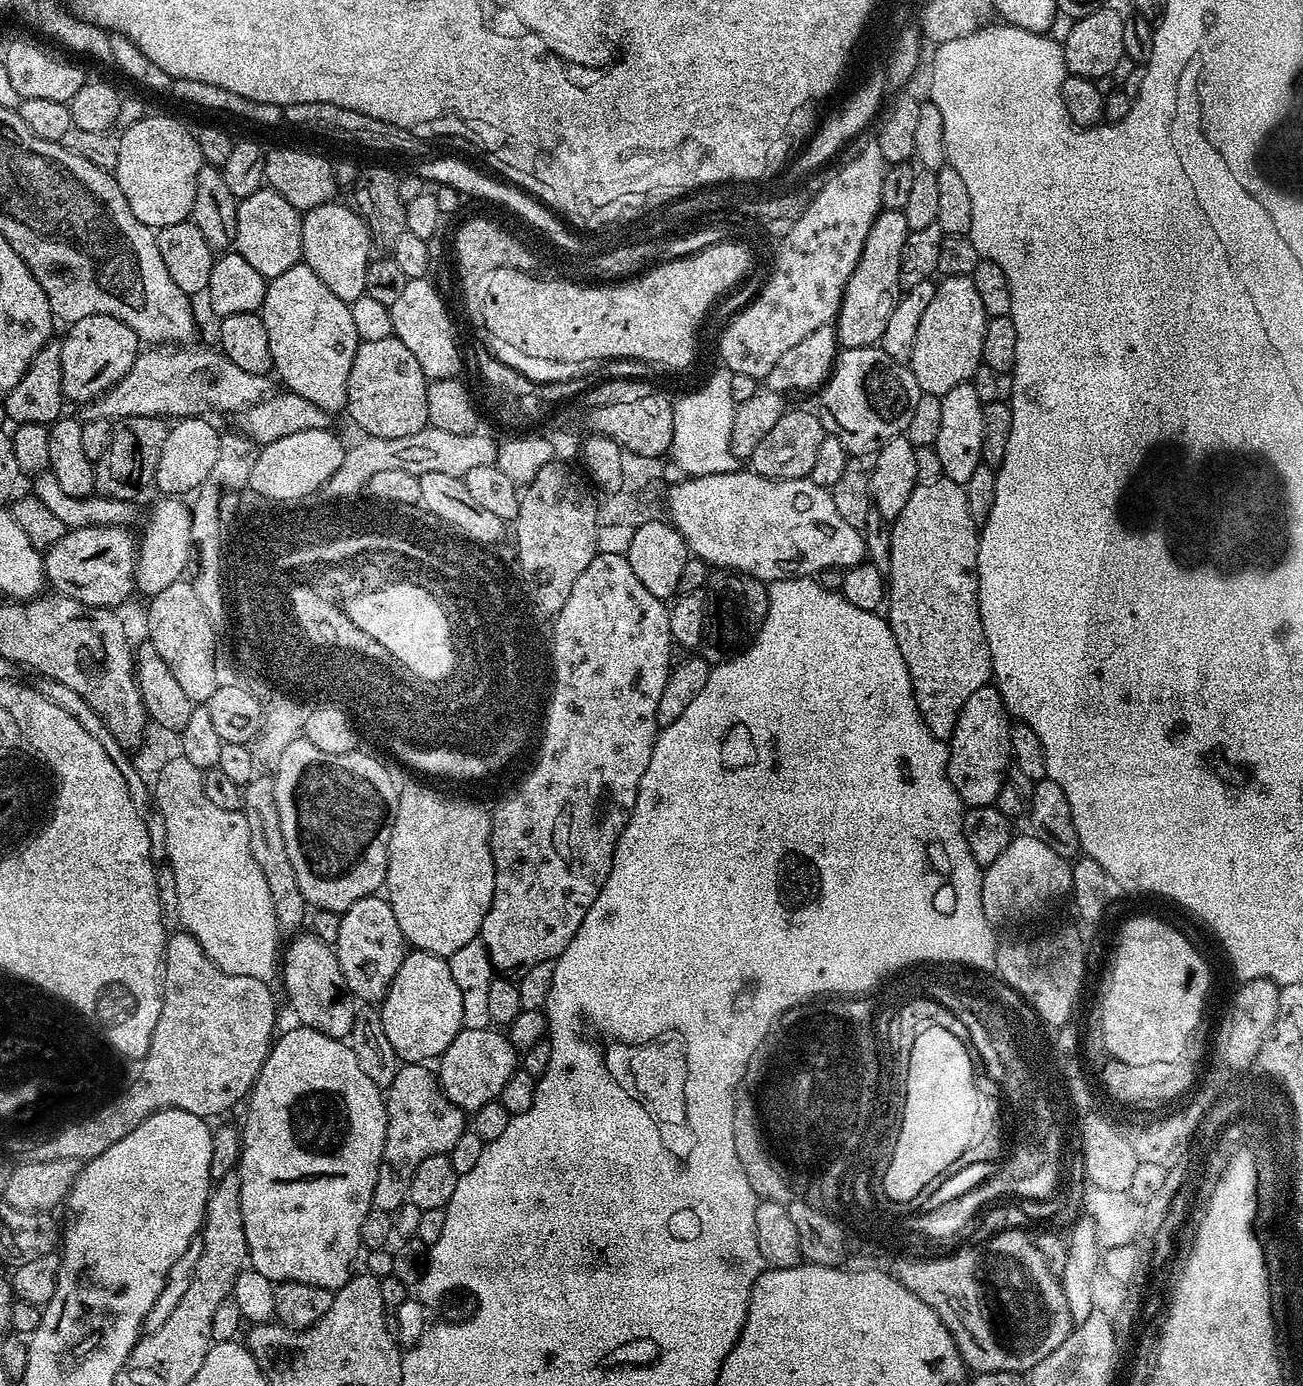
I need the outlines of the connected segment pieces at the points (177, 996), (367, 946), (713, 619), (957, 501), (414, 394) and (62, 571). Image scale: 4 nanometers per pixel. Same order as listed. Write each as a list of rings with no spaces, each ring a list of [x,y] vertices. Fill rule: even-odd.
[[[177,930],[167,937],[162,965],[162,1010],[150,1039],[150,1050],[139,1061],[131,1092],[116,1100],[112,1107],[100,1112],[87,1124],[96,1124],[100,1132],[130,1134],[146,1118],[167,1108],[186,1110],[195,1116],[213,1118],[228,1112],[243,1101],[256,1083],[260,1067],[274,1043],[276,1000],[267,983],[256,977],[240,977],[224,973],[208,956],[188,931]]]
[[[383,895],[367,896],[342,913],[334,945],[338,966],[349,993],[360,1002],[380,1002],[388,992],[398,966],[406,955],[406,941],[394,918],[394,910]]]
[[[716,570],[708,580],[708,621],[704,627],[704,642],[699,655],[709,666],[724,664],[740,655],[760,632],[768,609],[768,590],[765,581],[748,576],[745,572]]]
[[[943,478],[925,484],[917,483],[916,489],[910,494],[902,514],[891,525],[892,537],[890,538],[890,570],[886,580],[886,619],[892,628],[894,638],[902,650],[904,659],[904,671],[910,674],[912,679],[912,695],[916,697],[916,709],[922,714],[930,734],[934,734],[939,740],[947,741],[952,735],[958,714],[962,706],[966,706],[966,698],[974,694],[983,684],[993,679],[992,659],[990,658],[990,646],[986,642],[986,634],[980,617],[978,606],[978,582],[976,581],[976,559],[978,558],[978,546],[980,545],[980,533],[974,518],[970,518],[970,506],[966,506],[966,490],[963,484],[955,484],[953,480]]]
[[[395,334],[379,342],[362,342],[350,366],[346,413],[364,436],[407,438],[409,434],[418,434],[418,430],[429,427],[426,414],[428,382],[422,366],[418,366],[418,358],[406,350]]]
[[[98,525],[65,531],[54,546],[44,553],[44,574],[61,596],[73,596],[78,602],[95,608],[115,609],[136,587],[136,557],[138,540],[124,526]]]

